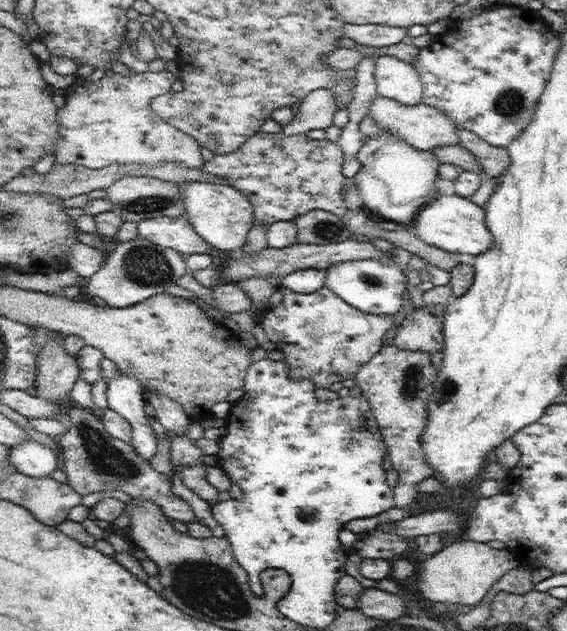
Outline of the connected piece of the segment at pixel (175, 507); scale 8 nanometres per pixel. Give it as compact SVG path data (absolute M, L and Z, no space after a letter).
M71 406L67 420L69 420L69 430L61 436L61 446L63 446L61 470L67 474L69 486L73 486L79 494L87 496L103 490L121 490L129 494L133 500L143 498L155 502L155 506L159 506L159 510L177 526L197 520L189 504L171 494L171 478L167 474L155 472L151 462L145 460L133 444L115 438L107 430L101 412L91 412L81 406Z

